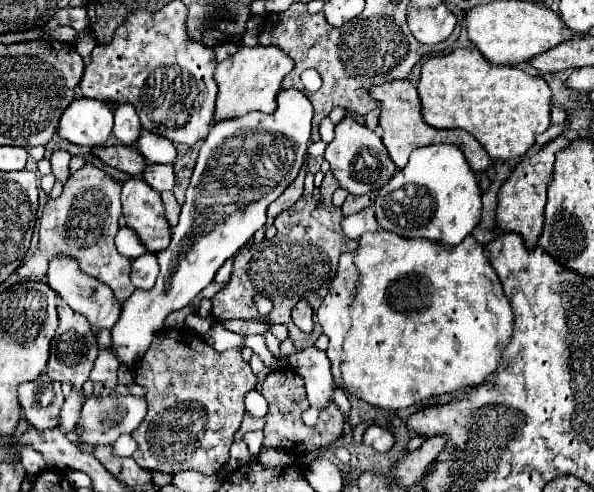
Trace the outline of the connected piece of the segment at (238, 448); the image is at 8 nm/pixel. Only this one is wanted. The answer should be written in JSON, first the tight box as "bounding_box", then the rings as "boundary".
{"bounding_box":[231,439,257,461],"boundary":[[[243,439],[233,441],[233,445],[231,445],[231,457],[233,457],[233,459],[243,459],[243,461],[257,459],[257,457],[251,457],[250,452],[247,451],[247,445]]]}

